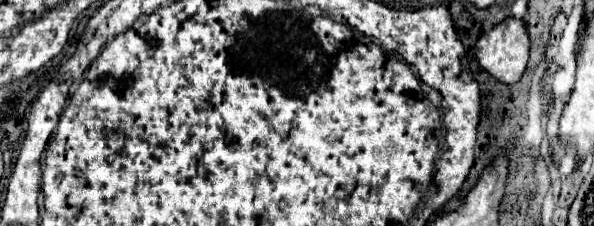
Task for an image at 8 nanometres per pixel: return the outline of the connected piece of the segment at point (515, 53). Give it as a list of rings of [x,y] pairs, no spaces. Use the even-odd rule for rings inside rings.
[[[506,17],[502,23],[494,25],[488,33],[480,35],[476,43],[476,57],[480,67],[504,85],[514,85],[520,81],[528,63],[528,51],[530,51],[528,27],[524,21],[518,21],[514,17]]]

